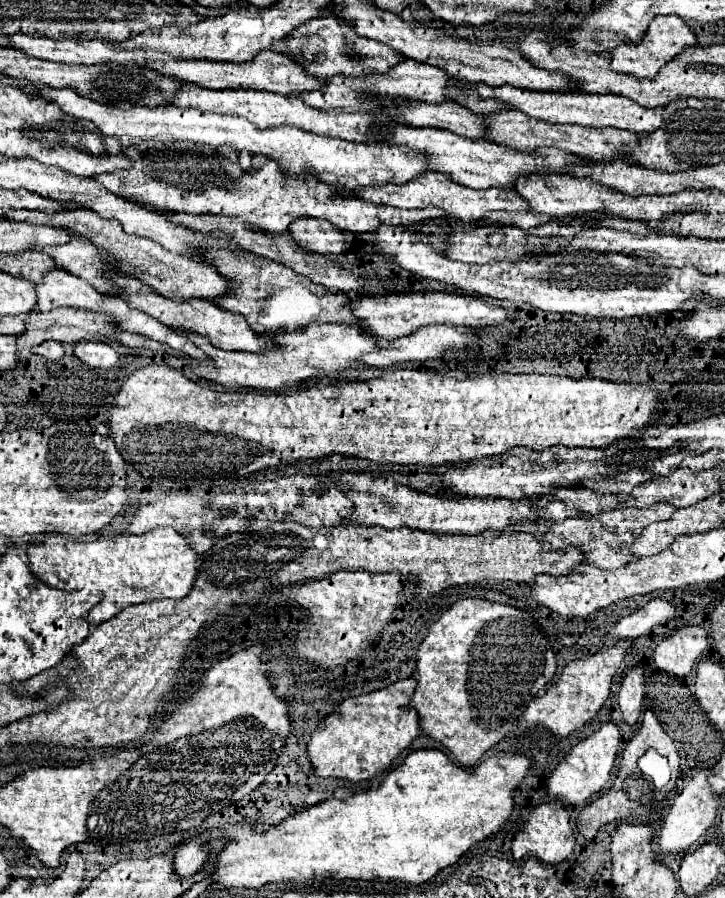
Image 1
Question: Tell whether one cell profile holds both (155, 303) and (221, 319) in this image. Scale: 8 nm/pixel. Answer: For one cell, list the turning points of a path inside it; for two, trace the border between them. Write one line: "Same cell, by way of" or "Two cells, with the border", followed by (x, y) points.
Same cell, by way of (216, 322)

